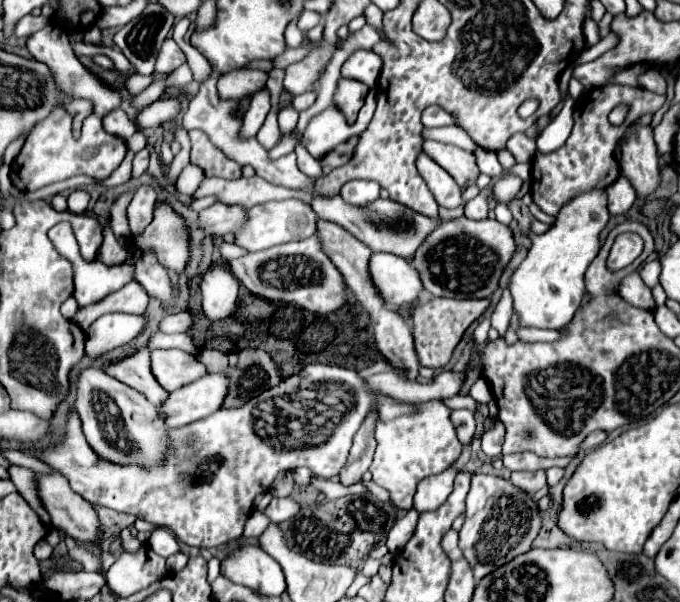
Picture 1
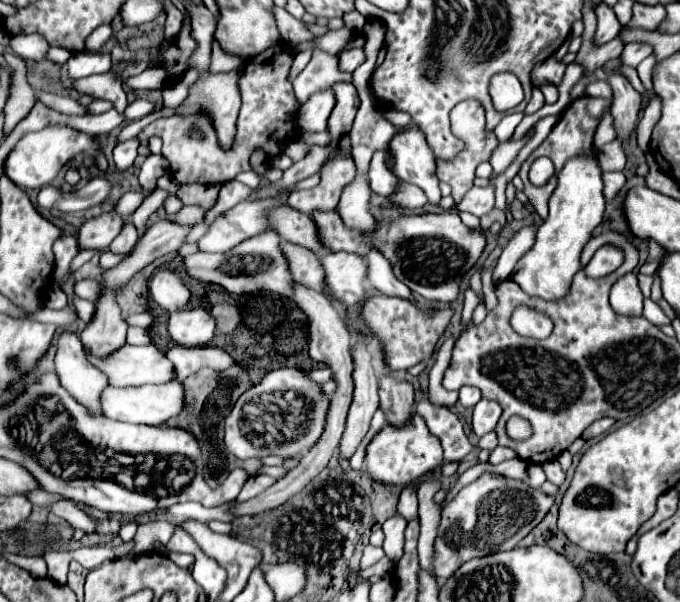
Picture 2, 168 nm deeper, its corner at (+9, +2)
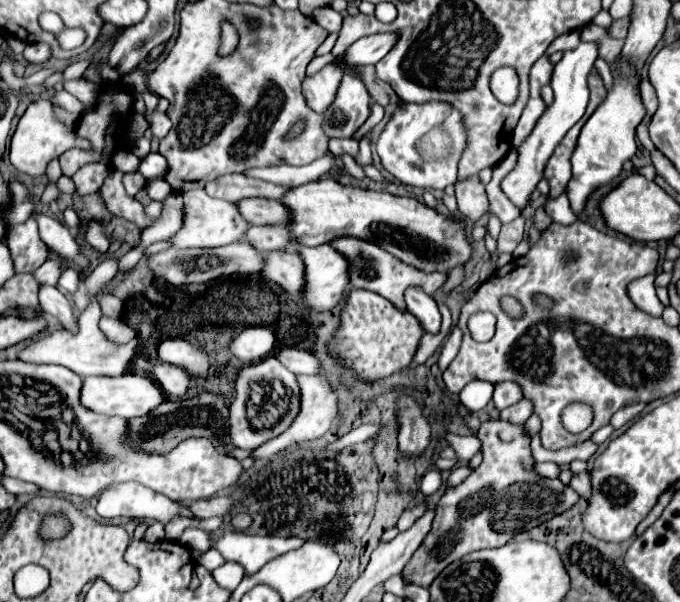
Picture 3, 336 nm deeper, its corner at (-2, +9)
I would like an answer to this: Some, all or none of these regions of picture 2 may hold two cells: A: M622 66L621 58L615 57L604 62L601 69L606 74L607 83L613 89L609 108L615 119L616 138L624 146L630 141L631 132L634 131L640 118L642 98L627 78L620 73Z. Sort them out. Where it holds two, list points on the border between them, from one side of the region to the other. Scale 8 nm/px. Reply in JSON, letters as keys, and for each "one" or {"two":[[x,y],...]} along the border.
{"A":"one"}

